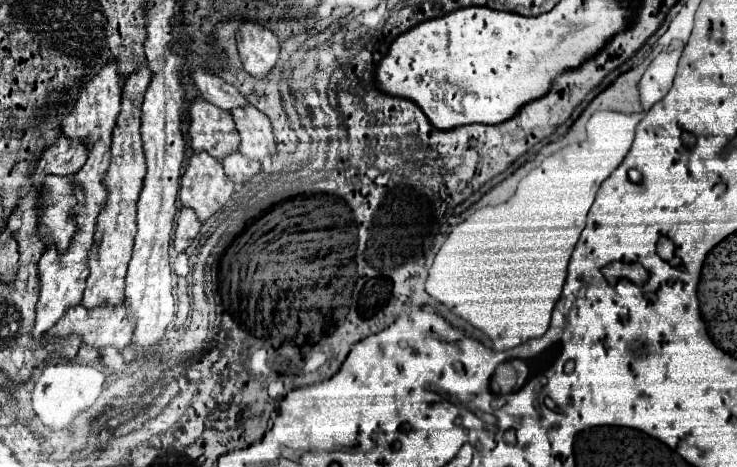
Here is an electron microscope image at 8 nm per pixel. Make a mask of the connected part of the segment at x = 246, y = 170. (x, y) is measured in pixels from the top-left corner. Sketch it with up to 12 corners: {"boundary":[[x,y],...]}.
{"boundary":[[233,153],[223,169],[233,183],[245,183],[261,171],[261,163]]}

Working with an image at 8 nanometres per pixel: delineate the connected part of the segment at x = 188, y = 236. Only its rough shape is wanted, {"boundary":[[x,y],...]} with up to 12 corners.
{"boundary":[[181,207],[175,251],[185,251],[201,229],[193,209]]}

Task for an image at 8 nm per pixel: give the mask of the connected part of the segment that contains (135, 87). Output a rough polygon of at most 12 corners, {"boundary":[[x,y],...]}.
{"boundary":[[135,71],[113,129],[109,201],[97,219],[87,309],[123,301],[145,177]]}

